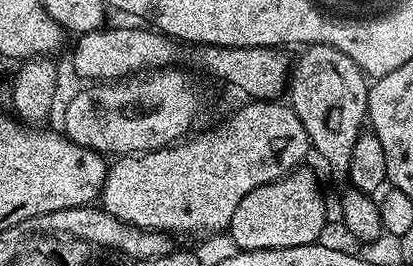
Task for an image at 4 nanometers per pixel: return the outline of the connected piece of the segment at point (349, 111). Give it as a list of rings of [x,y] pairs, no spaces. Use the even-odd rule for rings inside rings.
[[[325,44],[307,45],[298,60],[294,60],[288,83],[288,102],[292,105],[299,121],[307,132],[311,149],[325,160],[331,172],[345,177],[349,170],[350,158],[353,157],[354,145],[363,131],[368,110],[368,80],[359,66],[347,58],[340,50]]]

